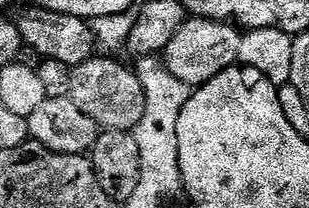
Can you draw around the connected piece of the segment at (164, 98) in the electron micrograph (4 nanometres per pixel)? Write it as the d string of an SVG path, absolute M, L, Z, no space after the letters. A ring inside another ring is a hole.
M157 56L139 58L134 72L145 93L145 111L140 123L132 130L132 139L137 145L138 162L142 165L160 165L160 169L172 169L179 175L179 139L176 125L180 111L190 98L192 89L168 71L165 62Z

